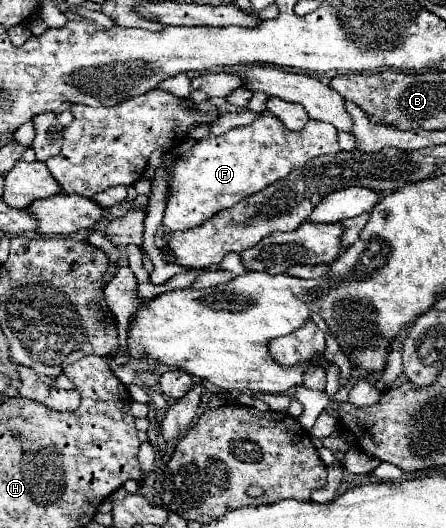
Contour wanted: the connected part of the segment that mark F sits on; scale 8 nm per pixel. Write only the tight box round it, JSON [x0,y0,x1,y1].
[164,111,336,231]

